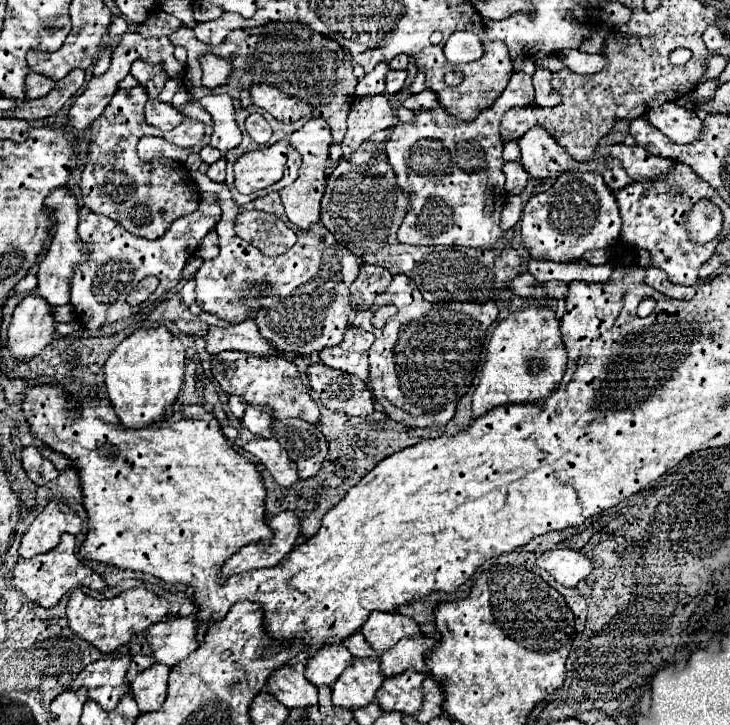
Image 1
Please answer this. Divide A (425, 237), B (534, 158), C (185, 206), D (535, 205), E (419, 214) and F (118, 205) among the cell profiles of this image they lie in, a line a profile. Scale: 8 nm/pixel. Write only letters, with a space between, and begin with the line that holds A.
A E
B
C F
D

